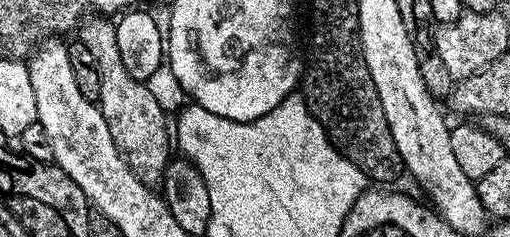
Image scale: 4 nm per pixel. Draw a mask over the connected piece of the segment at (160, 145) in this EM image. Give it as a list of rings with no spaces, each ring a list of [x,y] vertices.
[[[89,17],[79,27],[79,42],[87,45],[99,65],[99,97],[96,102],[103,113],[103,121],[107,121],[107,129],[111,129],[111,141],[115,141],[126,167],[145,183],[157,185],[165,176],[165,167],[171,158],[171,127],[165,124],[167,113],[159,109],[145,82],[133,76],[126,56],[119,53],[116,26],[109,22],[105,17]]]

